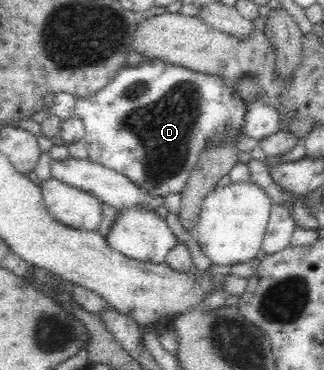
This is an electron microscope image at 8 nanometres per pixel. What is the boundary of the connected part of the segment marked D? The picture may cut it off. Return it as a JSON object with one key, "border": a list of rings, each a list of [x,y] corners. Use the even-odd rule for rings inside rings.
{"border":[[[151,59],[145,60],[145,62],[137,64],[137,66],[128,66],[126,64],[124,67],[121,67],[117,74],[110,80],[110,83],[106,84],[101,90],[98,90],[93,96],[76,99],[74,113],[75,117],[83,122],[86,131],[81,140],[87,147],[87,159],[91,160],[91,162],[102,164],[111,170],[115,170],[119,174],[124,174],[129,180],[132,180],[135,184],[144,188],[151,197],[162,197],[167,196],[169,193],[180,193],[182,191],[207,141],[216,141],[221,137],[225,138],[230,131],[237,136],[242,133],[245,102],[242,97],[233,97],[231,87],[220,76],[197,73],[189,68],[170,65],[162,59]]]}

